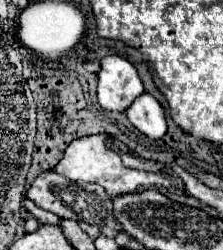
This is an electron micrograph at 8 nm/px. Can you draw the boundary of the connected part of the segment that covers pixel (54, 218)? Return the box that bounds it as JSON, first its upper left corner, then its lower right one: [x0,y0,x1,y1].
[23,198,62,225]

